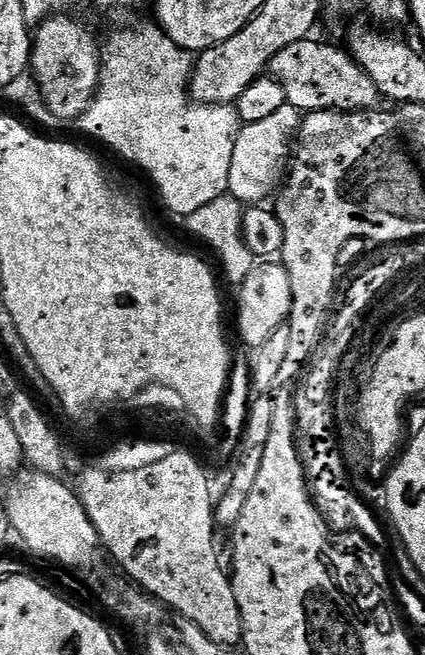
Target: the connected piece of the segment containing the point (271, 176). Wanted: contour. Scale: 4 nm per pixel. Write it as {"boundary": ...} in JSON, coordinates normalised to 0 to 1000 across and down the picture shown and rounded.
{"boundary":[[[671,156],[647,174],[616,180],[616,186],[567,194],[551,217],[551,241],[541,241],[536,293],[544,299],[560,302],[576,315],[602,315],[661,285],[692,232],[692,215],[706,200],[708,182],[706,166]]]}

